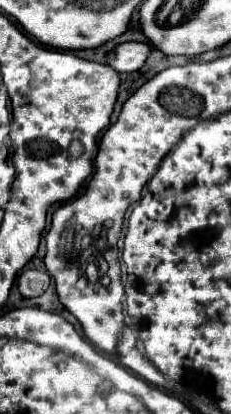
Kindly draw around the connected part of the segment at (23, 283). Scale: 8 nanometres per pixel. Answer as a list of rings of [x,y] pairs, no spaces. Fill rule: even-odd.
[[[23,270],[17,280],[17,286],[25,298],[33,298],[33,296],[41,296],[47,290],[49,282],[51,282],[49,276],[41,270]]]

